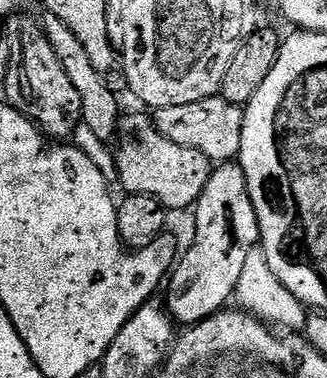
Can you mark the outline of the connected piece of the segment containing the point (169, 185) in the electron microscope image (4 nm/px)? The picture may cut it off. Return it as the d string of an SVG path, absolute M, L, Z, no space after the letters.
M147 112L144 113L121 116L116 128L114 154L122 186L128 193L150 195L158 199L164 204L165 210L191 210L210 179L213 162L202 155L202 151L170 143L170 139L158 131L155 120Z

